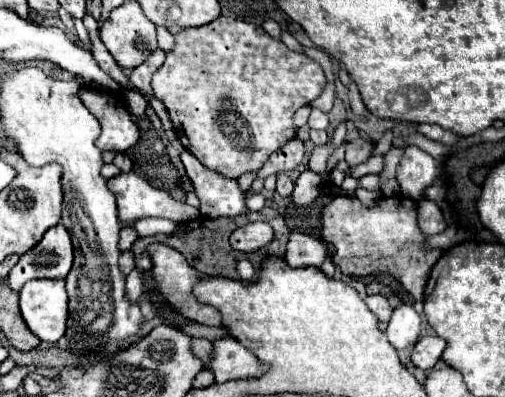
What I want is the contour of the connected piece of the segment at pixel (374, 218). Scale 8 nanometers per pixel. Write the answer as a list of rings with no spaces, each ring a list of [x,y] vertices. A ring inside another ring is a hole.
[[[403,195],[381,197],[373,209],[365,209],[357,197],[335,197],[323,209],[321,237],[325,243],[335,247],[331,259],[345,275],[365,277],[389,273],[417,301],[423,301],[425,285],[429,279],[429,265],[432,270],[443,253],[441,249],[425,247],[427,235],[417,225],[417,203]]]

